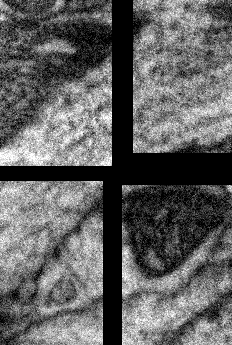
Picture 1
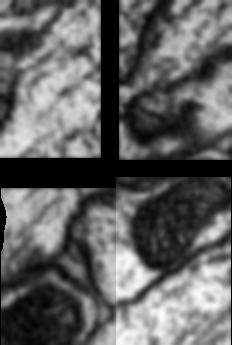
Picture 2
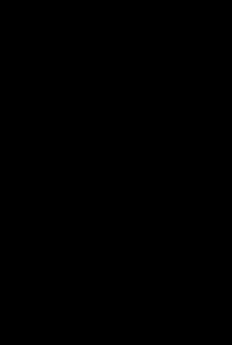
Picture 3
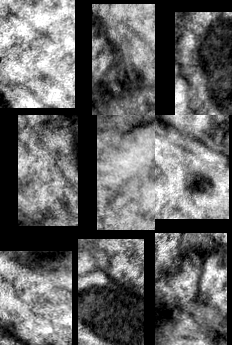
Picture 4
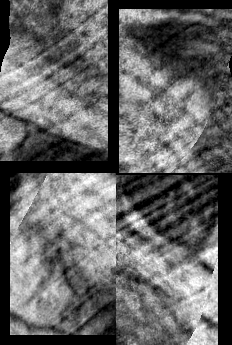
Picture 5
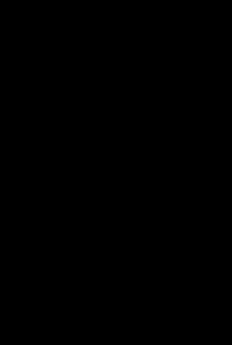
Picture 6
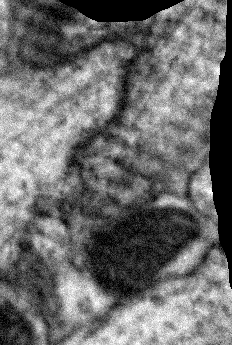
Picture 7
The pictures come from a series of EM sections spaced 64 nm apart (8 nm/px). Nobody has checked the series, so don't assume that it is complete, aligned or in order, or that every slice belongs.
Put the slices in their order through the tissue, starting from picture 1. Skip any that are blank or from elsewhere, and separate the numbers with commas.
1, 5, 2, 7, 4

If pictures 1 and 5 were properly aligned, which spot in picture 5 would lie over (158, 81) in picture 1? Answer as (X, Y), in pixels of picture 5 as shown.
(100, 75)

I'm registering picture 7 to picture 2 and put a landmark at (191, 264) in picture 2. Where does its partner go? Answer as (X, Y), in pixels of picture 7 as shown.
(153, 295)

